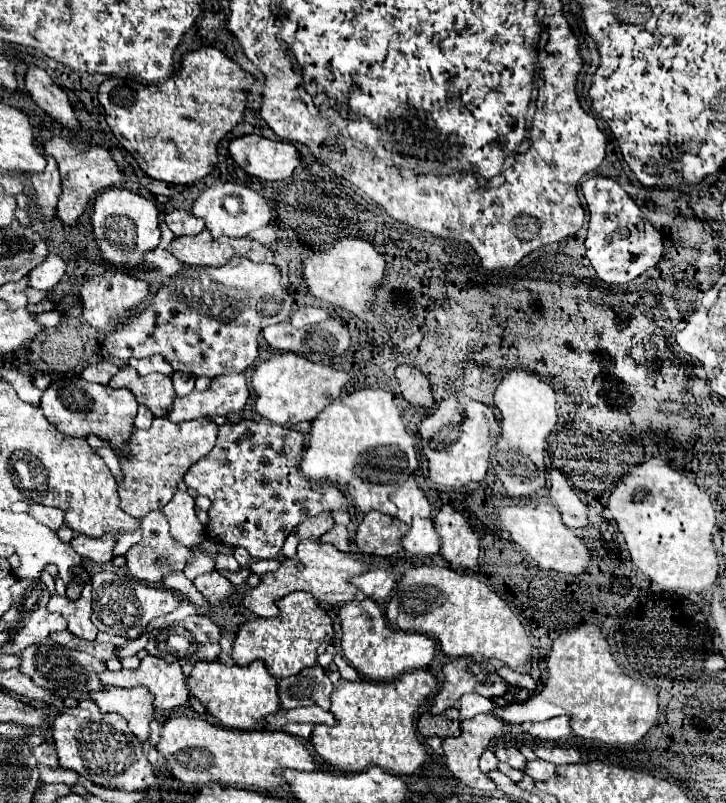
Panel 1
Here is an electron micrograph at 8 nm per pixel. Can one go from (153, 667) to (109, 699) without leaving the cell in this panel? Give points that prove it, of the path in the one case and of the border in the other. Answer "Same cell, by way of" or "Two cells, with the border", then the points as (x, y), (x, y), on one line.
Two cells, with the border (107, 687), (145, 687), (145, 689), (149, 690), (149, 693), (153, 694), (153, 703), (156, 710)

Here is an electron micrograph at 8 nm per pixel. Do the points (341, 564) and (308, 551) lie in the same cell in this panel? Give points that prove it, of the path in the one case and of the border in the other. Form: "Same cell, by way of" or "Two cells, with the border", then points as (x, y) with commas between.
Same cell, by way of (324, 560)

